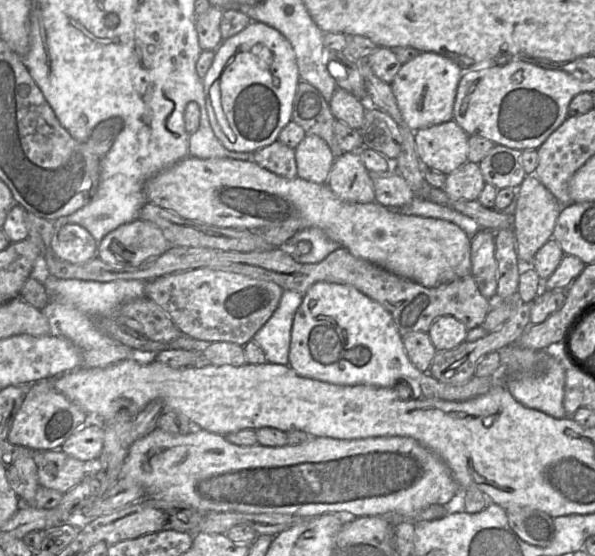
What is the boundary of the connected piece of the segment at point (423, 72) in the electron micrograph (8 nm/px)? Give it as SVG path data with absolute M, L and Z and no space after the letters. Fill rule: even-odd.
M434 53L419 54L401 65L390 83L404 122L412 131L453 120L453 107L462 69L451 59Z

